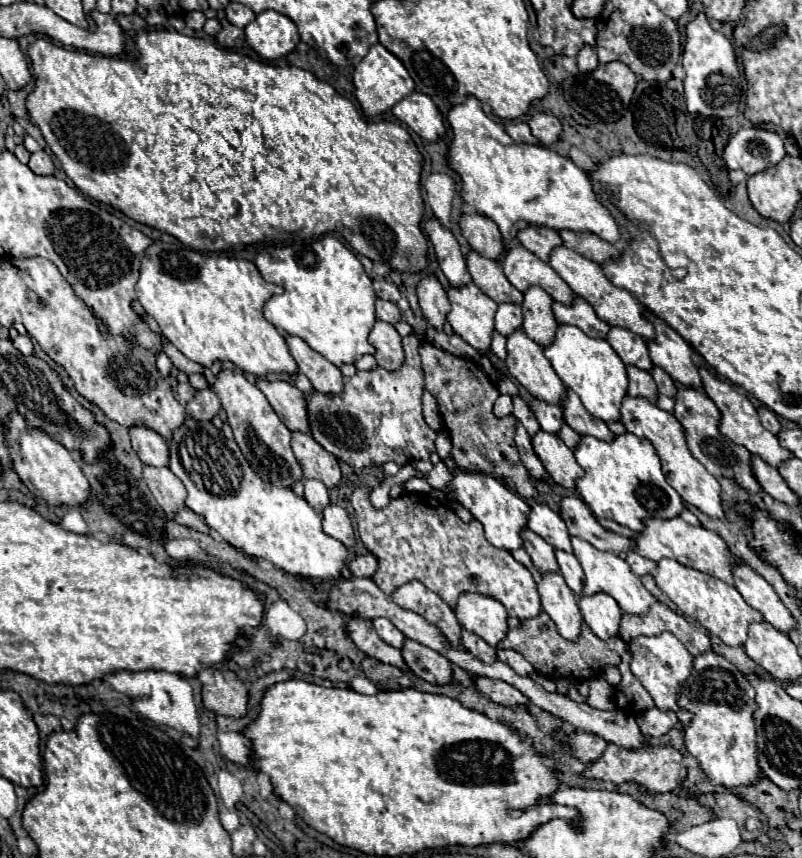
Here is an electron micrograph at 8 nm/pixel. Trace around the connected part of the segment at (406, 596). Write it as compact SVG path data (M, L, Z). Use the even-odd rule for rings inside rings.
M412 580L412 582L400 586L390 598L396 606L400 606L404 610L412 610L412 612L420 614L426 622L438 626L452 648L466 650L462 646L462 640L460 640L462 626L456 620L454 612L450 610L450 606L438 594L430 592L422 582Z

